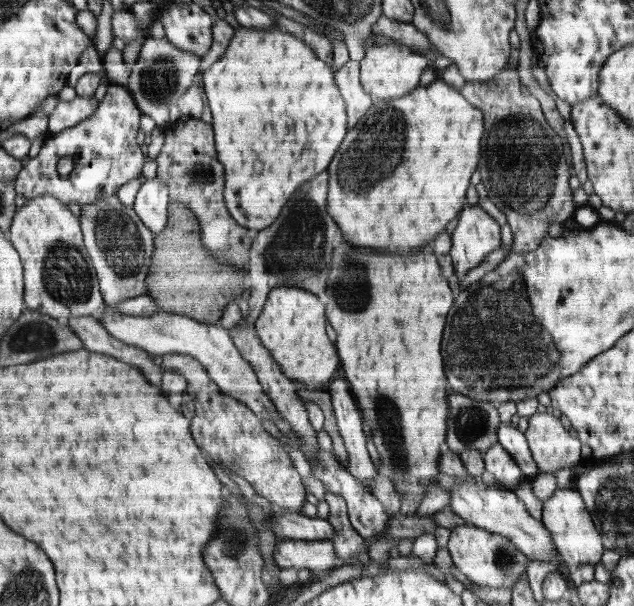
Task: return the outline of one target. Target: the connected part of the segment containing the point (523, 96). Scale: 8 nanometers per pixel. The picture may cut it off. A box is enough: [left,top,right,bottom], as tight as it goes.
[460,67,574,253]

